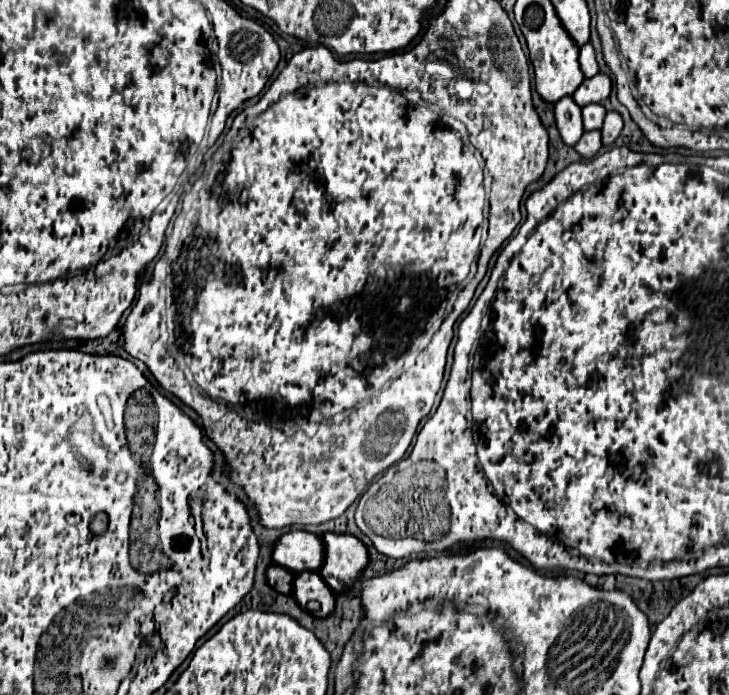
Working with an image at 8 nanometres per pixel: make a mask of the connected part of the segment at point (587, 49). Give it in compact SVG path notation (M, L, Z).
M590 42L580 48L580 68L582 68L584 78L592 78L594 74L598 74L598 62L596 62L594 48Z

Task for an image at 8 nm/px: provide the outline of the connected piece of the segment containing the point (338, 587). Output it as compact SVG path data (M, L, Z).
M326 532L324 542L324 564L320 568L322 580L332 592L342 592L352 586L358 574L368 566L366 546L350 534Z

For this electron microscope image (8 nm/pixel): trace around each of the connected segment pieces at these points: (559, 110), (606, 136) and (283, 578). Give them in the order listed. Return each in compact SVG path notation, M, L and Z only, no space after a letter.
M566 96L554 104L554 120L556 120L556 128L562 136L562 142L566 146L574 146L580 140L580 136L584 134L580 106L570 96Z
M608 112L606 114L606 120L604 120L604 126L600 130L602 144L604 146L610 146L618 138L620 130L622 130L622 118L620 118L620 114L618 112Z
M270 564L268 570L266 570L266 582L270 588L274 588L276 592L282 592L282 594L292 594L292 580L294 576L282 568L282 566L276 566L276 564Z

